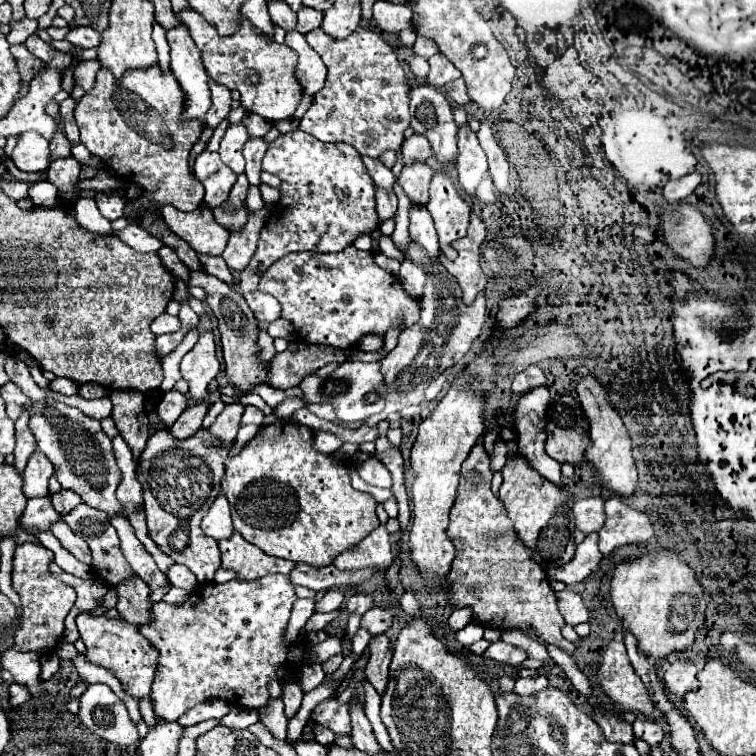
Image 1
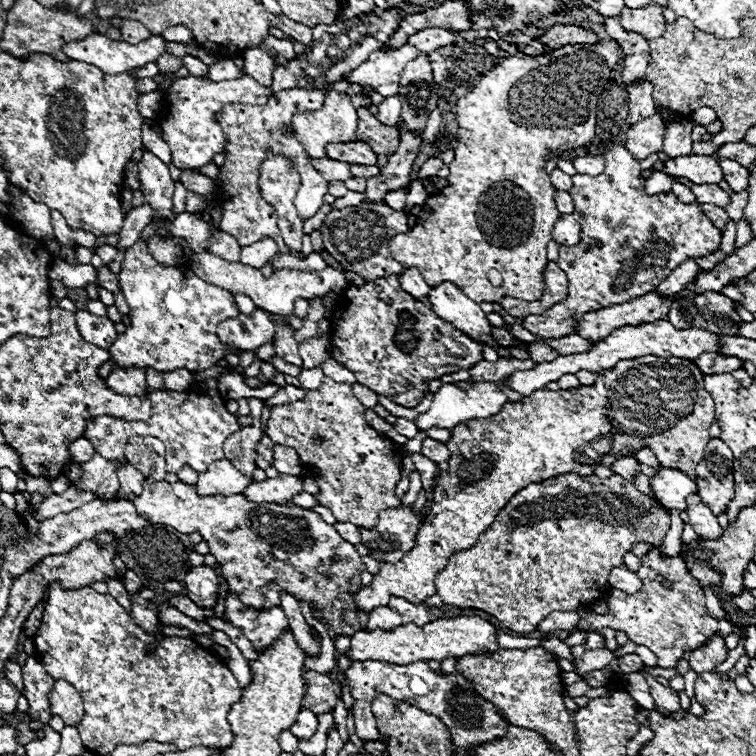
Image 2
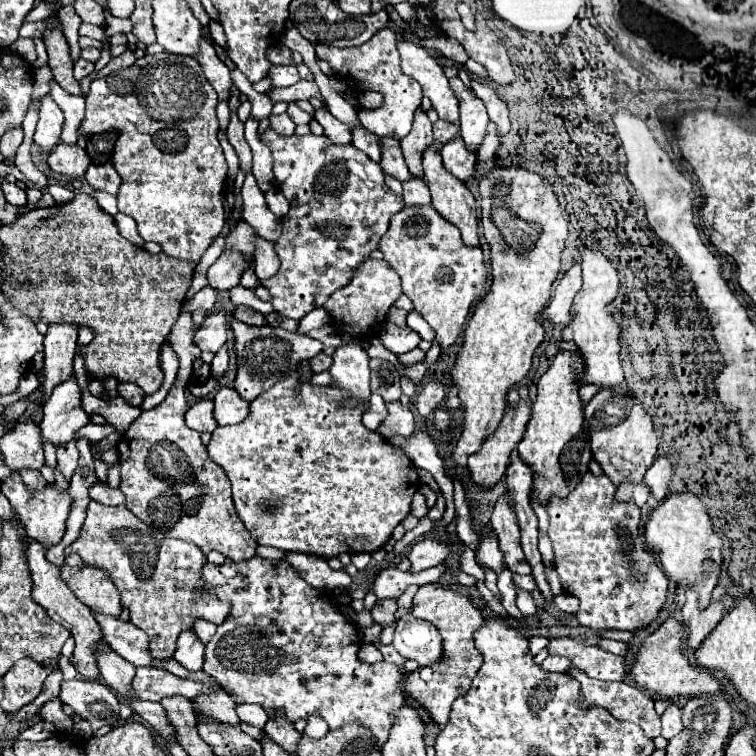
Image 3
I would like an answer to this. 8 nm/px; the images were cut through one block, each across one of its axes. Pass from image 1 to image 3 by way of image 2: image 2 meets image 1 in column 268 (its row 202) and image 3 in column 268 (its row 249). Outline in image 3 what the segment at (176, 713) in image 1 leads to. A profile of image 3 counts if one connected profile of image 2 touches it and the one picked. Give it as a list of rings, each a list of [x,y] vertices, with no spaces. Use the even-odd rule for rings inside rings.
[[[250,558],[250,560],[244,560],[244,562],[234,562],[234,560],[226,560],[222,566],[214,566],[214,564],[204,564],[204,570],[200,572],[204,582],[210,584],[210,590],[216,592],[220,600],[226,600],[230,602],[230,614],[228,614],[228,620],[224,620],[220,626],[218,626],[218,632],[212,636],[212,640],[206,644],[206,654],[204,654],[204,672],[210,674],[220,686],[224,686],[226,694],[234,700],[234,702],[254,702],[254,704],[260,704],[264,706],[266,714],[272,718],[276,716],[278,712],[282,712],[282,716],[294,724],[296,720],[308,720],[310,716],[320,716],[328,726],[330,730],[340,730],[344,724],[348,722],[360,722],[362,726],[366,726],[370,730],[370,734],[376,738],[378,746],[382,746],[390,734],[390,728],[392,728],[392,712],[400,710],[400,706],[404,706],[406,698],[404,698],[404,690],[402,690],[402,672],[396,664],[388,664],[388,662],[376,662],[376,664],[364,664],[356,658],[358,654],[358,648],[360,648],[360,642],[358,642],[358,628],[350,622],[344,620],[341,610],[336,604],[330,600],[324,592],[312,588],[310,584],[306,584],[294,570],[290,564],[286,562],[276,562],[276,560],[264,560],[264,558]]]

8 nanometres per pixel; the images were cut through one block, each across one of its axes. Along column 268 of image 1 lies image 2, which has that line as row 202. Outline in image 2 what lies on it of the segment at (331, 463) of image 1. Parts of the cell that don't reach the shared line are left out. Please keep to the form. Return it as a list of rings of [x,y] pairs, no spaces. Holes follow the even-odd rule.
[[[598,42],[598,44],[574,44],[574,46],[566,46],[566,48],[558,48],[554,52],[548,52],[546,56],[540,56],[540,58],[530,58],[530,56],[510,56],[510,58],[504,58],[494,70],[488,70],[480,80],[478,84],[474,86],[472,92],[468,92],[464,98],[460,98],[456,102],[456,122],[458,122],[458,146],[456,146],[456,158],[454,162],[448,164],[450,168],[450,176],[448,176],[448,186],[442,188],[440,192],[432,194],[424,206],[422,206],[422,212],[418,214],[418,220],[416,220],[416,226],[406,232],[406,234],[398,234],[390,240],[388,248],[390,248],[390,256],[394,260],[398,260],[404,268],[418,268],[424,276],[424,280],[434,288],[442,282],[452,282],[454,286],[458,286],[466,296],[470,296],[474,302],[498,302],[502,296],[510,296],[510,298],[518,298],[518,300],[526,300],[526,302],[534,302],[534,300],[540,300],[542,298],[542,292],[546,288],[546,282],[542,278],[542,272],[546,268],[546,246],[548,242],[552,240],[552,228],[554,224],[558,222],[560,218],[560,212],[554,204],[554,186],[552,186],[552,180],[550,180],[550,174],[544,170],[544,164],[558,156],[560,152],[566,152],[566,150],[574,150],[574,148],[582,148],[582,146],[588,146],[592,140],[594,140],[594,130],[596,130],[596,108],[598,108],[598,96],[602,94],[606,82],[608,82],[608,76],[612,72],[612,68],[618,64],[620,60],[620,48],[614,44],[614,42]],[[496,268],[500,274],[502,274],[502,284],[500,286],[492,286],[486,272]]]

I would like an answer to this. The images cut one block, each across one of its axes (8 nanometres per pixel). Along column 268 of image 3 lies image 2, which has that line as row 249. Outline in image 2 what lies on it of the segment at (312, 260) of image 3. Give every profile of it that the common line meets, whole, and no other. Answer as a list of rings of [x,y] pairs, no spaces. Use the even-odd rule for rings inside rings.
[[[292,88],[292,90],[274,92],[268,98],[268,104],[264,104],[264,106],[250,106],[250,104],[238,104],[236,102],[236,104],[226,104],[222,108],[222,112],[218,114],[218,124],[222,126],[222,130],[226,134],[226,148],[224,148],[226,162],[220,168],[222,180],[224,180],[224,186],[222,186],[224,190],[218,191],[218,202],[220,202],[220,208],[222,208],[220,232],[226,232],[226,234],[234,236],[240,246],[252,246],[254,242],[260,242],[264,238],[272,238],[278,244],[278,252],[292,254],[292,256],[302,258],[302,260],[306,258],[302,252],[290,250],[284,244],[284,240],[280,236],[280,230],[276,226],[274,208],[270,208],[270,204],[266,204],[260,196],[258,176],[260,176],[260,164],[262,164],[262,160],[266,160],[268,150],[284,152],[284,154],[292,156],[294,166],[298,168],[298,172],[302,176],[302,184],[300,184],[298,194],[296,194],[296,208],[300,210],[298,214],[302,218],[310,218],[320,210],[320,206],[324,204],[322,198],[326,194],[328,182],[308,162],[308,154],[298,144],[298,140],[284,138],[280,128],[290,124],[290,118],[298,112],[318,110],[322,106],[322,100],[324,100],[324,92]],[[138,240],[126,254],[122,262],[122,270],[118,274],[122,294],[130,306],[130,326],[124,334],[118,334],[118,340],[108,348],[112,360],[126,368],[126,366],[140,366],[166,372],[176,368],[186,368],[190,372],[194,370],[206,370],[216,366],[216,362],[224,356],[224,346],[220,344],[216,336],[216,326],[236,316],[234,296],[227,290],[222,290],[214,284],[210,284],[198,278],[188,265],[166,266],[154,260],[154,256],[148,252],[148,240]]]

